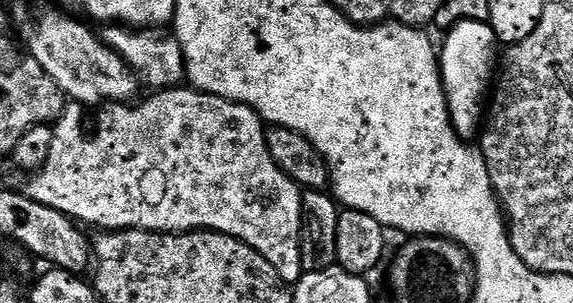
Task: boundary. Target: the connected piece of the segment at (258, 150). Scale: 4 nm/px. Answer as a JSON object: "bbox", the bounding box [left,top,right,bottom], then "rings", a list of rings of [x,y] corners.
{"bbox":[25,85,305,285],"rings":[[[180,85],[174,89],[163,89],[155,95],[152,99],[147,99],[144,103],[136,102],[132,105],[130,102],[126,103],[112,103],[110,105],[103,105],[98,108],[99,111],[95,115],[95,124],[87,123],[87,119],[83,116],[83,111],[85,111],[84,104],[76,103],[74,101],[68,102],[67,108],[63,111],[62,117],[59,122],[54,124],[53,130],[55,136],[53,137],[53,149],[49,149],[49,157],[43,162],[42,167],[38,171],[34,172],[30,176],[31,179],[27,183],[27,188],[25,188],[25,194],[28,198],[33,201],[37,201],[41,205],[49,205],[49,209],[57,209],[63,215],[68,215],[70,219],[78,221],[80,224],[86,225],[88,228],[99,227],[100,232],[104,231],[160,231],[166,235],[178,235],[184,231],[216,231],[222,235],[228,235],[233,237],[237,241],[241,241],[245,245],[249,245],[253,249],[257,249],[257,253],[261,253],[261,257],[265,257],[265,261],[269,261],[269,265],[273,265],[273,269],[277,269],[279,278],[283,280],[284,283],[288,285],[294,285],[299,282],[300,277],[305,273],[303,269],[303,262],[301,261],[301,245],[299,240],[303,238],[303,191],[301,190],[299,184],[293,182],[287,174],[280,169],[278,165],[273,161],[273,157],[269,157],[269,145],[267,144],[267,133],[265,130],[265,124],[262,119],[260,119],[257,112],[251,107],[247,107],[243,103],[234,103],[228,99],[222,99],[216,95],[207,95],[204,91],[197,91],[192,89],[187,85]]]}

